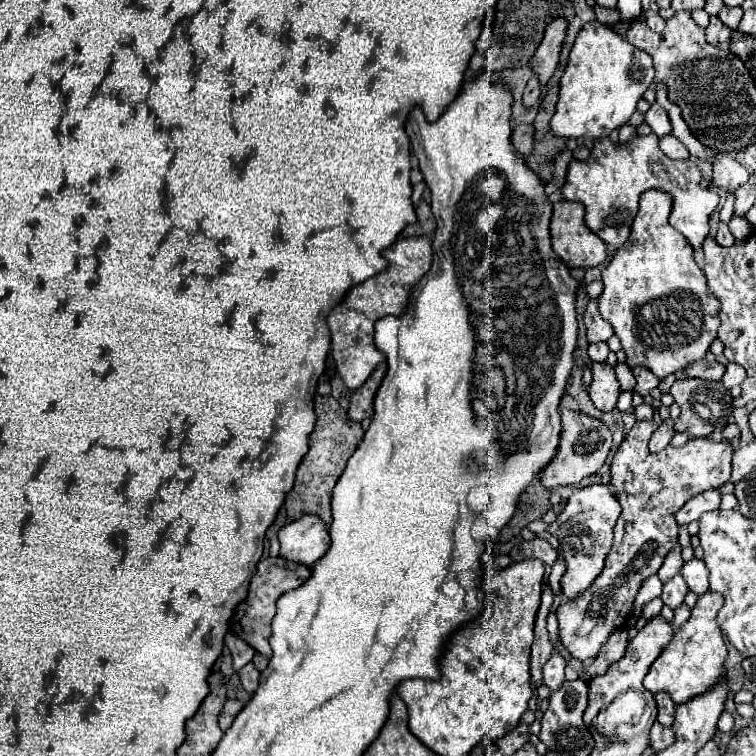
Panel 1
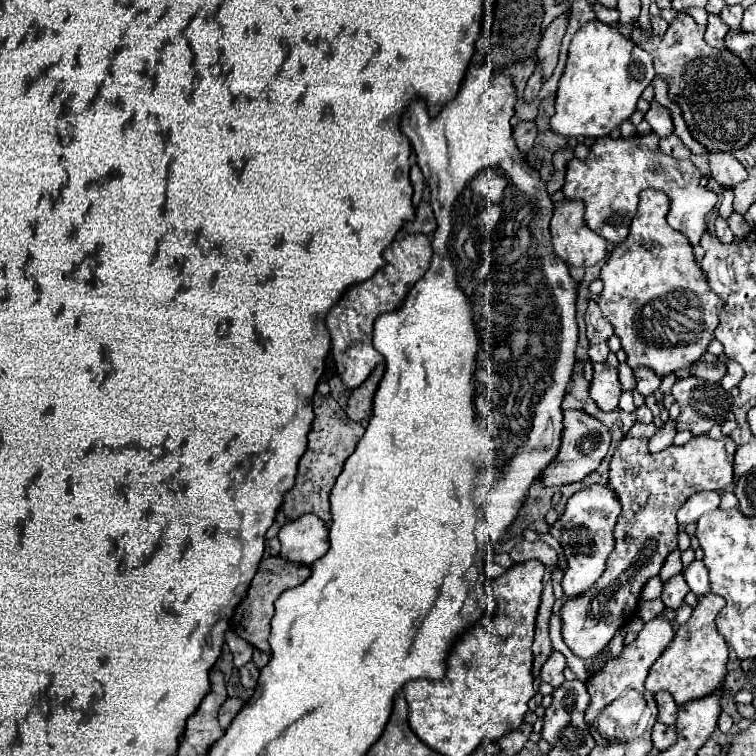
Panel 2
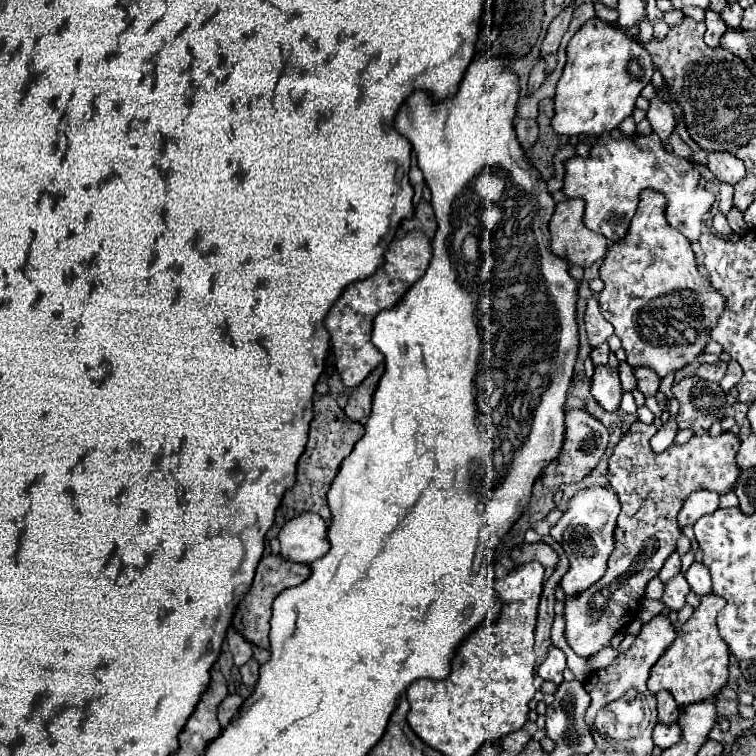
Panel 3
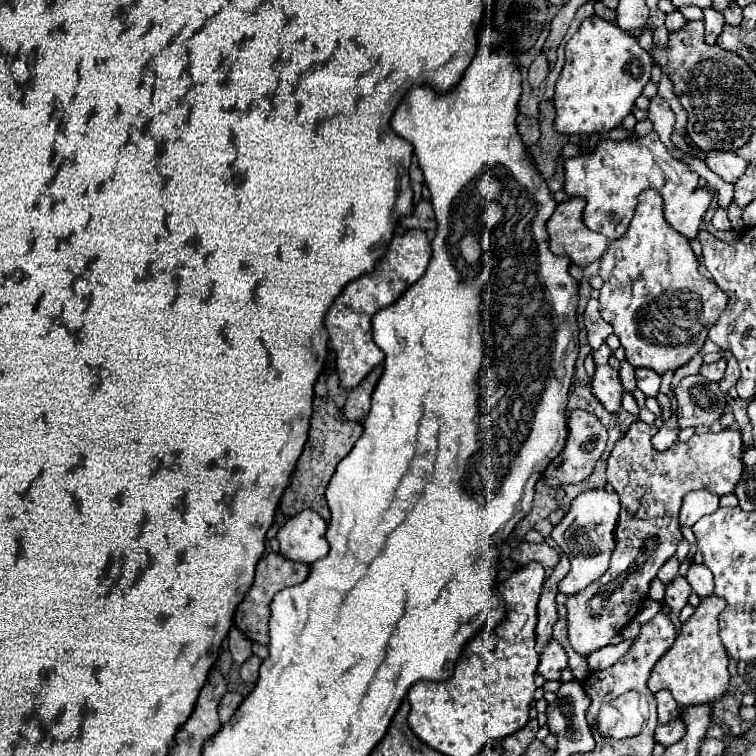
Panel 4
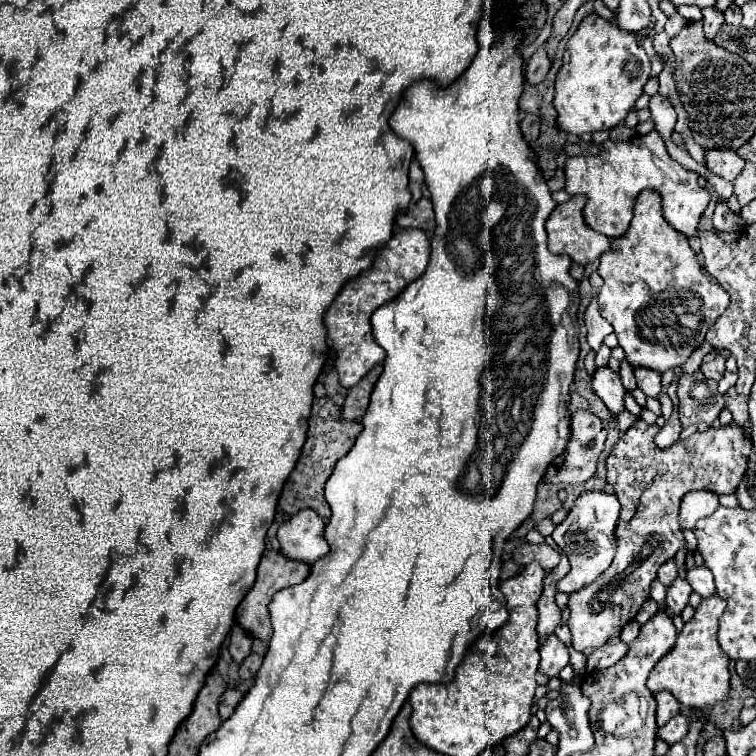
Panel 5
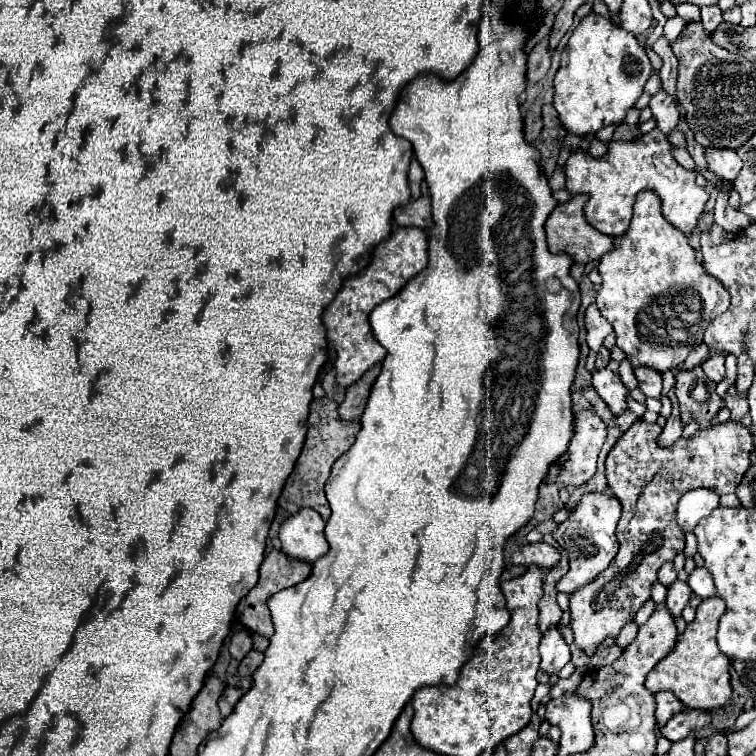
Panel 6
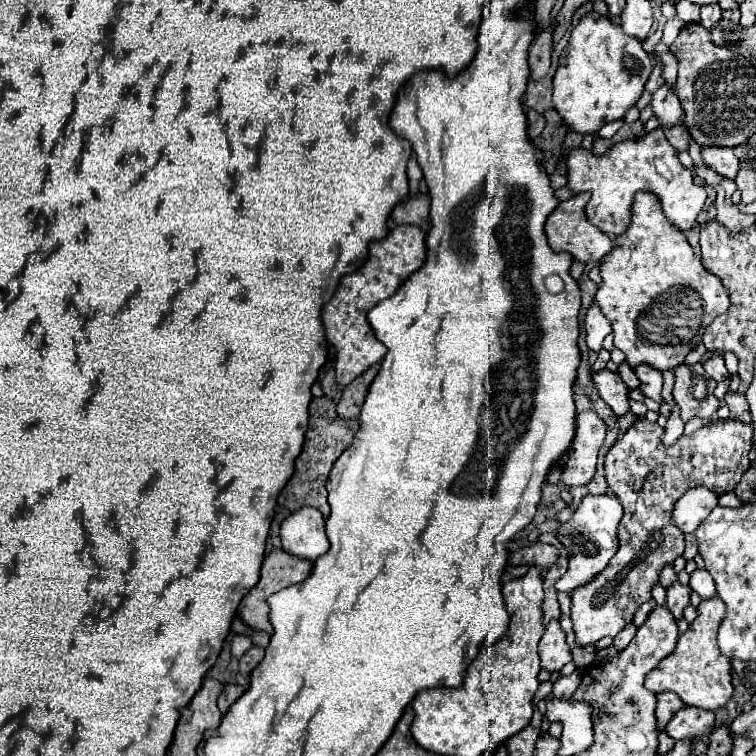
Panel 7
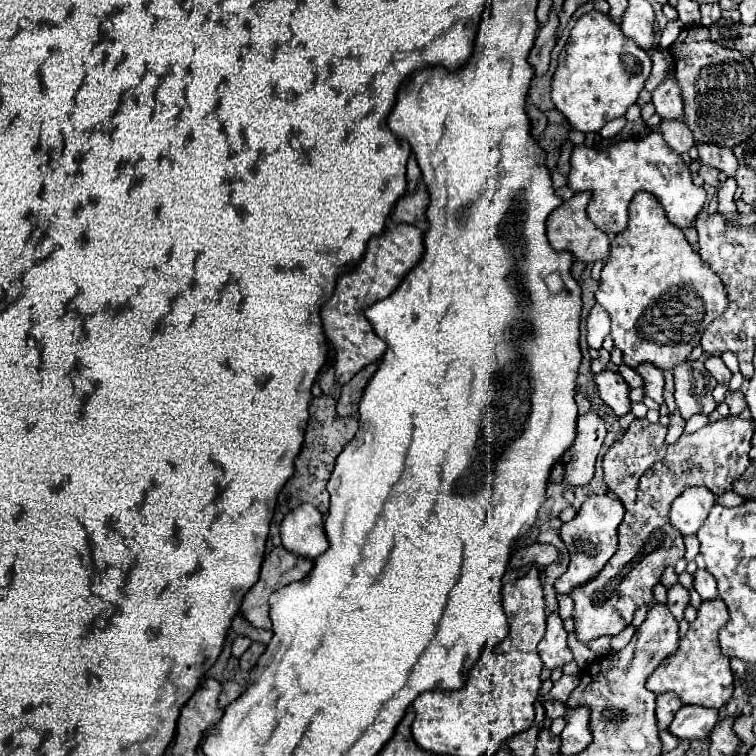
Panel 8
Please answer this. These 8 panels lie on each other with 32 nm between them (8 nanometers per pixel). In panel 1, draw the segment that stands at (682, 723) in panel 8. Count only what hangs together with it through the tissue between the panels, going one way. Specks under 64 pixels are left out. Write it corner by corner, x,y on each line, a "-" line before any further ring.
658,722
652,726
652,730
650,730
650,748
654,752
660,752
660,750
668,748
672,744
672,740
674,740
672,728
666,728
666,726
658,724

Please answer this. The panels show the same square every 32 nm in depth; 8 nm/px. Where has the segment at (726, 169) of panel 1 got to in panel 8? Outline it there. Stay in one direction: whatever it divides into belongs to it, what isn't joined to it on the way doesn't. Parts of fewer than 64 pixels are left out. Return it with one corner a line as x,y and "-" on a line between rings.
698,144
698,152
700,152
700,160
706,166
712,166
720,172
724,172
728,178
732,178
738,170
738,160
732,152
732,148
724,148
724,146
714,146
714,144

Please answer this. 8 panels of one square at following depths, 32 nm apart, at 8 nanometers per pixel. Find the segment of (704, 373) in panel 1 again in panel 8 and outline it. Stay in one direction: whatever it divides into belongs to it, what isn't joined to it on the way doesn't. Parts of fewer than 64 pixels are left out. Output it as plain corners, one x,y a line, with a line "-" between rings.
710,356
706,362
704,362
706,370
720,382
720,384
728,384
730,378
732,378
732,372
724,366
722,358
720,356

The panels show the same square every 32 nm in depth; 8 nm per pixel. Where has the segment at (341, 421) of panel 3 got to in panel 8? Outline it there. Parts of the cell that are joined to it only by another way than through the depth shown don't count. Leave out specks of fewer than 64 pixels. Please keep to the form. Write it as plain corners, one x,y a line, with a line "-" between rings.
330,396
312,398
310,402
310,420
306,428
306,438
302,444
302,450
296,458
296,470
294,476
286,482
278,496
278,504
288,506
290,510
298,508
298,504
312,504
316,506
324,516
328,514
328,492
326,482
330,478
330,472
334,468
336,456
342,452
342,448
354,438
354,432
358,430
358,418
342,418
336,412
336,400

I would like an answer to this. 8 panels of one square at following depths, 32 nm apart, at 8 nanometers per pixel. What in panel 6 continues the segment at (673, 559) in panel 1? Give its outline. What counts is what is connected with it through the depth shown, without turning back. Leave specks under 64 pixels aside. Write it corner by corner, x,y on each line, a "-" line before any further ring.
668,562
668,564
664,564
664,566
660,568
660,572
658,572
658,582
662,582
664,586
670,586
674,580
676,580
676,570
674,570
674,564

